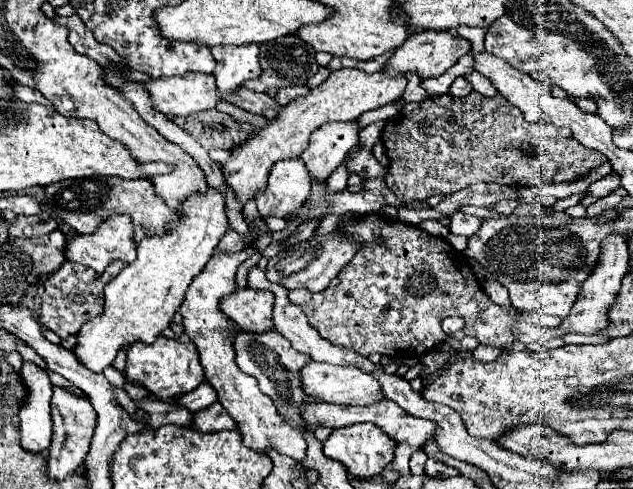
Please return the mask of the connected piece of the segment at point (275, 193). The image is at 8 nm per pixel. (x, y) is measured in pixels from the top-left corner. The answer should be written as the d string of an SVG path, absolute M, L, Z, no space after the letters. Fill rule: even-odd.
M301 158L275 162L269 174L267 188L255 198L257 210L263 218L289 218L311 192L311 178Z

